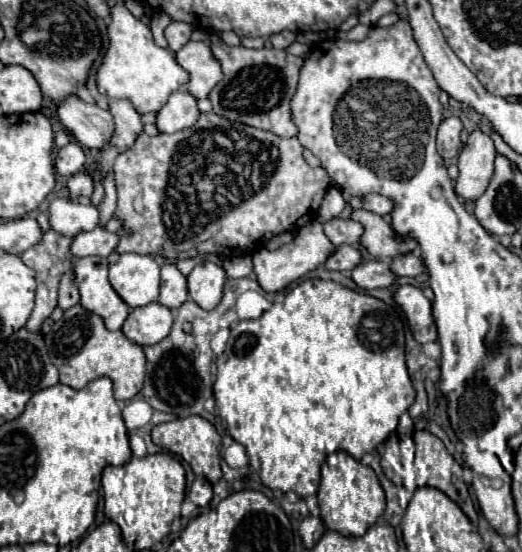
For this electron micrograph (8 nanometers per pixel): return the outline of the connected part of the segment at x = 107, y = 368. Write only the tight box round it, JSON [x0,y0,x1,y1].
[44,305,146,401]

